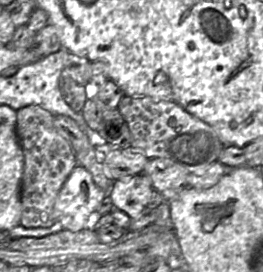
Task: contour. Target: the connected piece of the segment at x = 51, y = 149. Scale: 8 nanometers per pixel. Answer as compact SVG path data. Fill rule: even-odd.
M38 105L17 110L16 133L24 155L20 224L26 228L58 227L54 205L63 184L78 164L74 150L56 129L54 115Z

